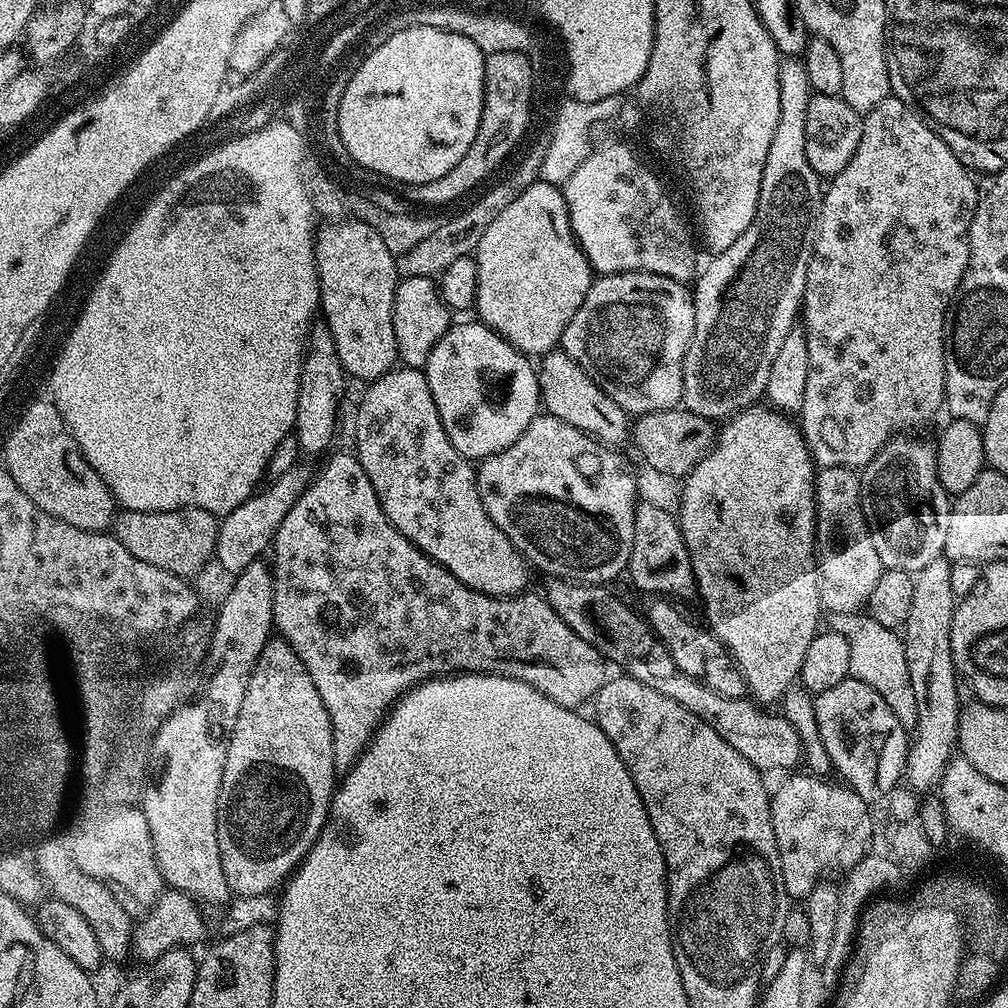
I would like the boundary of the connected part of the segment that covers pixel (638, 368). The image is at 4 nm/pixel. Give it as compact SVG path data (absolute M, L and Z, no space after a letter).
M615 272L609 276L600 274L593 279L590 290L582 302L582 306L578 306L578 314L574 314L570 326L566 326L562 341L562 350L570 354L574 358L574 362L582 365L588 371L588 375L592 377L594 383L607 396L614 398L614 402L618 402L618 406L622 406L624 411L629 414L643 414L646 412L666 410L667 408L675 408L683 401L684 359L686 358L686 350L692 341L694 318L696 317L696 305L694 303L693 293L689 289L687 292L684 288L687 287L681 281L675 280L674 278L666 278L662 274L654 274L653 272Z

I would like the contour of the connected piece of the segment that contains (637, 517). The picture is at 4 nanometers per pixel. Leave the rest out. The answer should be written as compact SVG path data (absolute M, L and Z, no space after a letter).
M644 502L637 503L636 505L636 513L634 514L634 546L630 550L630 558L628 559L628 566L626 569L627 579L632 579L632 584L636 588L641 588L644 592L654 592L650 594L659 594L664 598L676 598L674 596L688 596L697 591L698 585L696 583L696 576L692 572L692 559L690 558L690 554L688 553L688 547L686 546L686 542L684 541L683 534L680 533L680 526L675 515L672 516L667 512L666 509L663 508L660 504L644 504Z

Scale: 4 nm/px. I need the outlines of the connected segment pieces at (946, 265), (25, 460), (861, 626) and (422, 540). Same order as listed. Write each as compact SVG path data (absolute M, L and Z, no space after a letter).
M889 94L885 100L878 102L878 106L872 109L863 117L864 125L862 126L862 138L858 142L858 150L854 150L854 158L850 158L850 162L846 162L846 166L837 176L831 177L829 186L823 193L820 201L820 219L816 222L816 243L812 246L812 260L808 264L808 273L806 274L806 286L804 287L804 303L802 305L802 327L806 334L806 342L810 350L810 370L806 373L806 398L802 398L802 406L798 413L798 423L800 431L804 433L804 441L808 447L808 453L812 455L812 463L817 469L830 468L832 466L842 466L853 470L863 470L874 458L887 440L893 436L903 433L905 430L912 430L915 424L924 424L927 420L932 420L936 416L936 411L944 408L944 322L948 319L948 305L953 303L958 286L962 282L964 272L968 268L968 255L970 254L970 246L968 245L968 235L970 234L970 222L974 218L974 210L976 209L976 193L978 191L977 181L974 179L973 173L965 168L963 162L953 154L950 146L946 146L946 142L942 142L942 138L938 138L938 134L934 131L925 120L919 116L913 108L906 106L906 102L902 102L896 96Z
M38 404L32 408L32 412L24 417L23 423L17 428L15 436L12 436L11 444L2 446L2 454L4 454L3 467L14 478L14 482L22 486L22 494L28 495L30 502L46 510L46 514L62 522L70 522L70 526L78 526L78 530L108 532L113 527L118 515L115 496L98 474L98 470L94 470L94 466L86 462L74 433L61 424L60 417L53 408L46 404Z
M821 609L818 618L816 632L839 632L846 643L850 645L850 670L851 679L858 682L866 682L870 690L878 690L882 694L882 702L894 710L898 722L906 730L915 729L916 707L914 706L914 686L910 686L910 670L906 670L906 650L904 649L904 637L895 629L879 625L872 616L866 612L851 612L841 614L838 611L826 611Z
M397 366L391 368L382 378L371 381L365 388L368 389L365 390L364 397L361 398L360 405L356 408L356 448L354 447L354 454L360 459L362 470L366 470L366 478L370 478L370 486L374 486L374 494L378 494L378 502L382 506L388 521L411 544L418 546L418 550L422 550L431 560L438 562L446 570L450 570L450 574L454 574L454 578L458 578L458 582L462 582L466 586L470 586L487 596L521 595L527 589L524 587L528 584L529 565L524 557L521 556L520 551L510 542L510 538L506 534L502 534L502 530L498 530L498 526L494 526L490 514L486 514L486 510L482 506L482 498L478 494L478 486L476 485L476 468L462 454L458 454L458 450L454 450L454 446L450 442L450 438L440 421L438 406L434 406L434 398L430 394L428 380L424 376L423 371L419 368Z

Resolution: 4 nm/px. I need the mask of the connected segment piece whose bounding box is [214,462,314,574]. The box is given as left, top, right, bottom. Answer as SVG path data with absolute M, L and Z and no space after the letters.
M301 462L296 467L286 470L282 478L271 481L252 493L252 497L242 506L238 506L219 521L216 529L216 554L214 560L220 563L230 574L239 574L251 563L261 559L264 551L273 547L278 526L282 526L282 518L290 514L290 510L298 502L298 498L309 484L312 483L313 469L308 469L307 463Z

